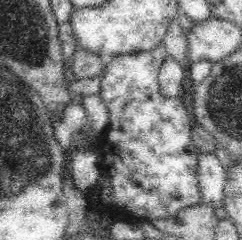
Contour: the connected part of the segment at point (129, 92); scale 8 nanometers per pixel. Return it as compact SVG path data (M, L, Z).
M163 44L147 51L129 52L113 56L106 64L100 82L102 103L108 109L108 124L100 134L97 142L97 152L100 158L100 174L108 179L111 204L93 205L94 190L85 193L86 200L92 211L89 216L96 220L100 216L123 214L133 220L165 219L174 216L182 208L201 203L200 185L198 180L198 164L200 162L199 148L192 138L192 122L179 96L168 97L161 93L158 75L160 67L167 57L166 47Z

